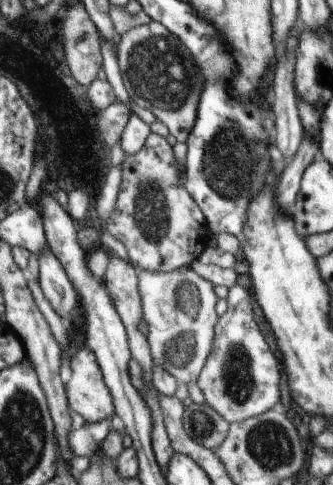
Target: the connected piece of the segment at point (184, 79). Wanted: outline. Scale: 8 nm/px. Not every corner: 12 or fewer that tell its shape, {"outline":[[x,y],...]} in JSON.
{"outline":[[160,22],[120,36],[132,101],[179,143],[194,127],[203,80]]}

